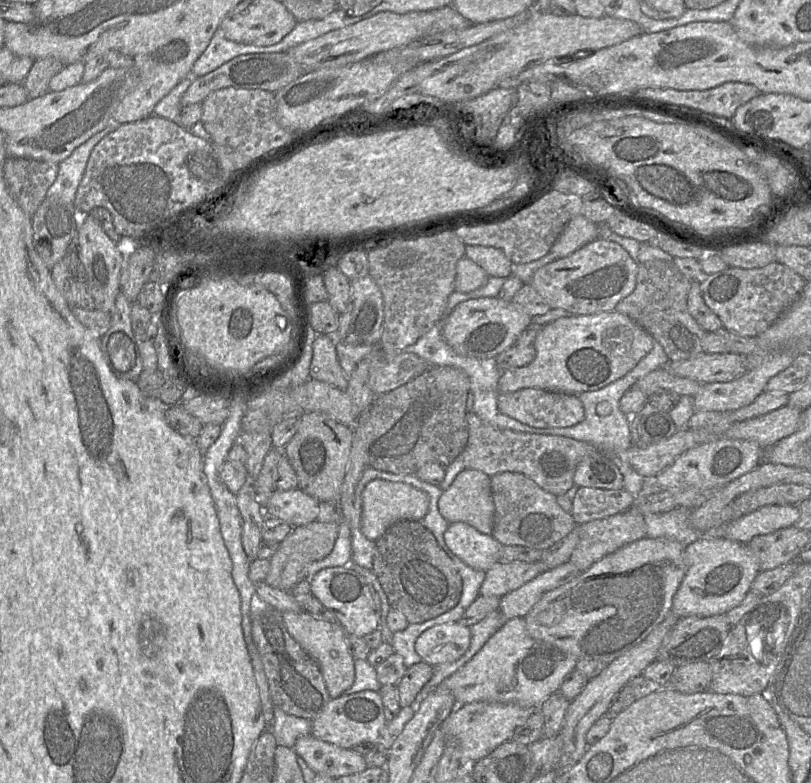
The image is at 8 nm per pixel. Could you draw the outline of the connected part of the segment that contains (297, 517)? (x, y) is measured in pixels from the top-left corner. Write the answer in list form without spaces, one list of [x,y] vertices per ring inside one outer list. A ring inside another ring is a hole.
[[[299,488],[274,490],[264,509],[265,517],[275,517],[293,528],[304,526],[317,520],[319,501]]]

